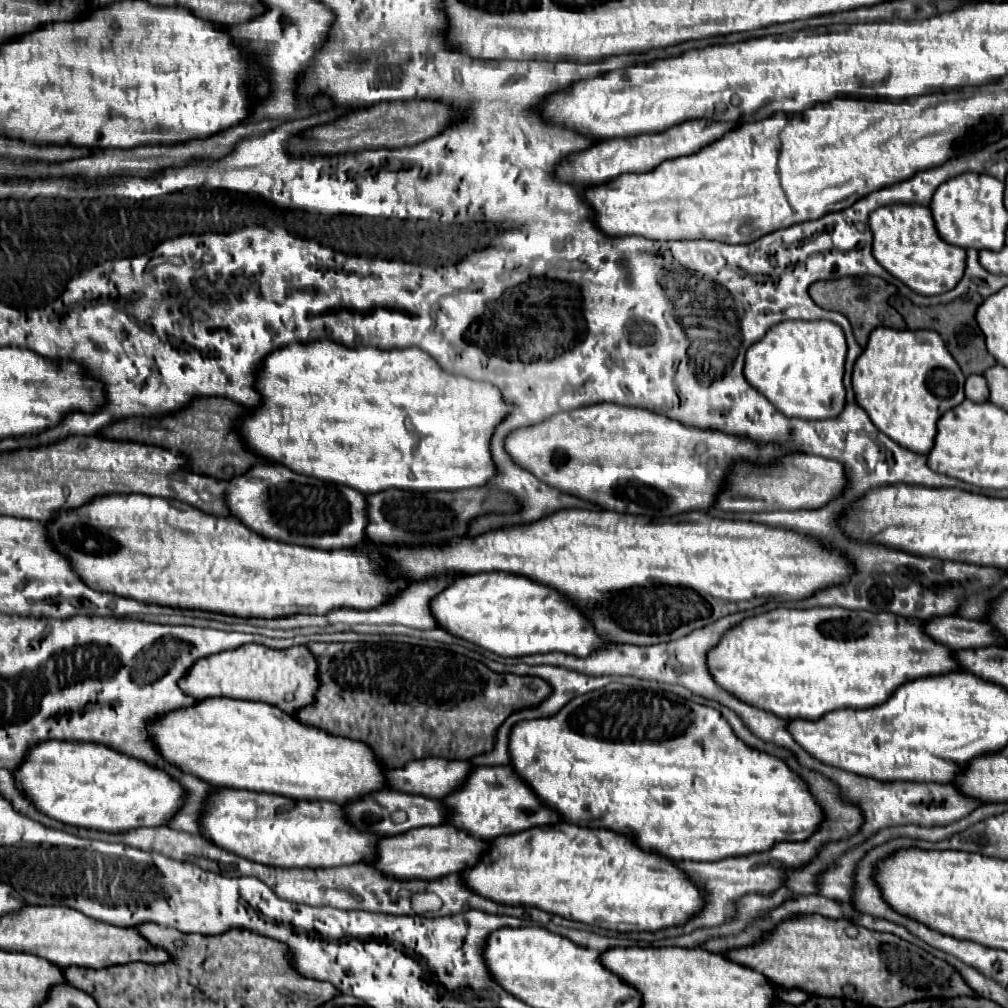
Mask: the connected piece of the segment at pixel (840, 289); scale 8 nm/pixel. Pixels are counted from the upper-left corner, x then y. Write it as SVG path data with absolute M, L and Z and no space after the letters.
M839 278L839 280L827 280L827 282L815 282L809 288L811 298L815 300L815 304L819 304L825 310L837 310L841 314L845 314L853 326L853 334L857 338L857 342L861 346L867 344L871 330L875 330L877 326L891 326L891 328L905 328L905 320L901 318L901 314L889 306L887 302L887 290L885 290L885 282L861 282L859 278Z

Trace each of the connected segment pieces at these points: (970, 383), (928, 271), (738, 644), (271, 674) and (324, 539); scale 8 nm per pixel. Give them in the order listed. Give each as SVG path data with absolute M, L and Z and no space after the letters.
M981 374L969 376L965 382L965 396L973 402L987 402L989 400L989 386Z
M889 204L881 206L869 216L869 230L873 234L875 260L913 292L921 296L935 296L949 292L963 278L965 250L951 246L939 238L931 218L931 210L919 204Z
M777 608L747 618L733 630L729 630L721 638L719 646L709 652L707 660L713 678L737 698L751 702L753 706L763 708L767 712L775 712L783 718L817 720L831 710L863 710L879 706L895 692L895 688L905 682L959 670L959 664L955 664L955 656L951 656L953 650L927 636L923 626L925 622L921 620L891 616L891 612L873 614L855 612L847 608Z
M245 644L235 650L225 650L207 658L201 658L193 664L189 674L181 680L181 690L195 700L205 700L205 698L241 698L241 700L257 700L257 702L267 702L283 712L295 716L301 708L307 704L315 702L315 688L319 688L319 680L315 680L317 664L315 656L311 656L311 650L307 646L293 646L287 650L273 650L267 646L259 644Z
M257 464L251 472L233 478L227 504L231 514L257 534L287 544L337 550L355 548L367 538L367 500L361 492L297 474L281 464Z

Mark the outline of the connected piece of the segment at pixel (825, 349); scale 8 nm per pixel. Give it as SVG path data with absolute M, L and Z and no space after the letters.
M785 320L747 350L745 378L785 416L803 420L835 418L845 406L845 356L847 342L841 326L827 320Z

